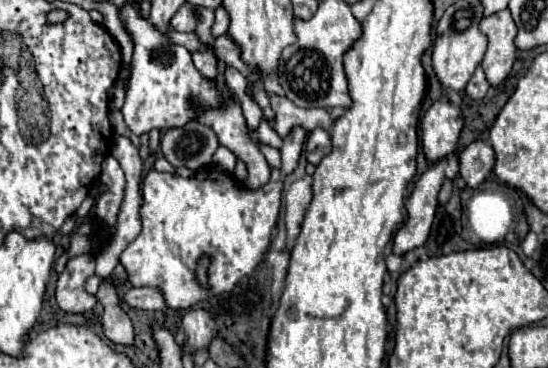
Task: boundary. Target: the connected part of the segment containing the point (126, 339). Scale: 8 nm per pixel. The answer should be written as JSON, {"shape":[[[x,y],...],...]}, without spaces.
{"shape":[[[103,278],[99,284],[99,292],[95,296],[103,304],[105,336],[115,344],[133,346],[133,324],[119,304],[115,282],[111,278]]]}

